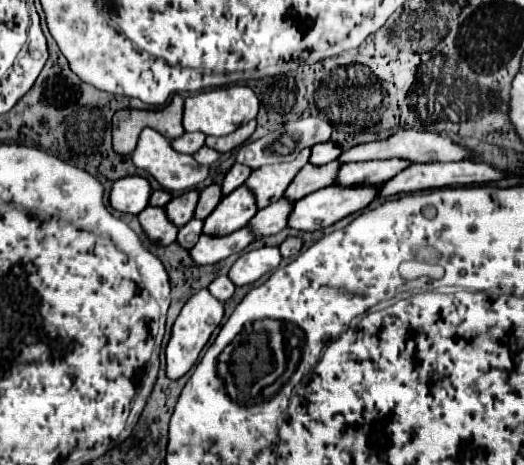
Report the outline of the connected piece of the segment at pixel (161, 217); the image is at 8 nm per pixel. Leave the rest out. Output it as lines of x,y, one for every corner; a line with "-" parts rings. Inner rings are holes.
147,207
139,213
139,223
149,239
159,245
171,245
177,239
179,227
173,225
163,207

